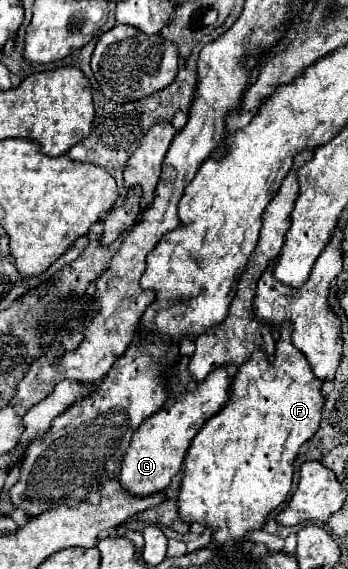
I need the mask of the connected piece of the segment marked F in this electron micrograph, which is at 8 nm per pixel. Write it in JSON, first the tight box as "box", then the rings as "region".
{"box":[178,324,324,552],"region":[[[282,324],[280,338],[276,340],[274,362],[268,364],[264,350],[256,350],[248,364],[240,366],[230,386],[230,396],[222,410],[214,414],[192,440],[184,458],[182,484],[178,494],[178,514],[188,524],[204,524],[212,528],[212,544],[232,552],[244,542],[244,536],[266,524],[268,514],[286,500],[294,460],[300,446],[312,438],[320,424],[320,412],[324,398],[320,394],[322,382],[314,376],[304,354],[290,340],[290,324]]]}

